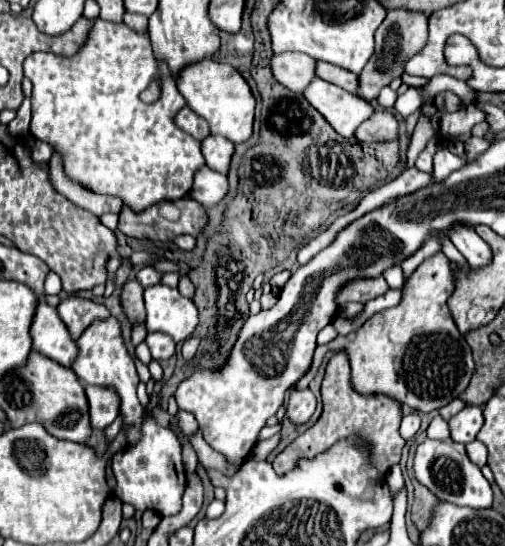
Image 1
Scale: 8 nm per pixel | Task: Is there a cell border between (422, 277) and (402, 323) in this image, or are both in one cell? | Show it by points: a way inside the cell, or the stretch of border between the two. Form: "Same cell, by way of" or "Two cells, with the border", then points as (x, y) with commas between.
Same cell, by way of (403, 324)

